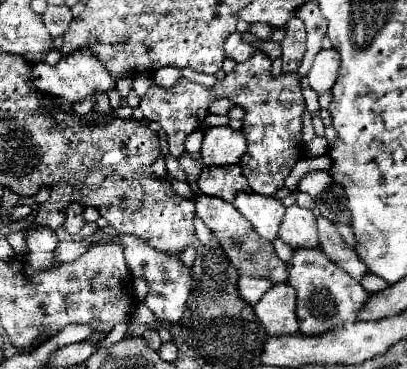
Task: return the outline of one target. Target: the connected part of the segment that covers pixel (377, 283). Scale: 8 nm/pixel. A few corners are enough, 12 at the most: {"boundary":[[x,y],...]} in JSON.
{"boundary":[[369,274],[361,280],[369,294],[383,290],[387,282],[383,278]]}

